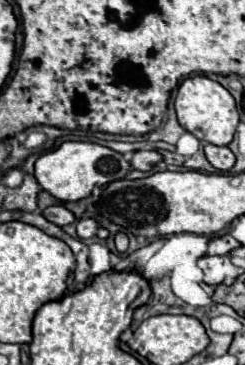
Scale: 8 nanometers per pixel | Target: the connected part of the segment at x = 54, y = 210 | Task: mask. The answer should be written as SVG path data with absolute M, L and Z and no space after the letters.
M63 205L47 207L47 209L43 211L43 215L45 215L51 223L55 223L55 225L59 225L59 227L65 227L65 225L69 225L69 223L75 221L75 215L73 215L67 207L63 207Z

